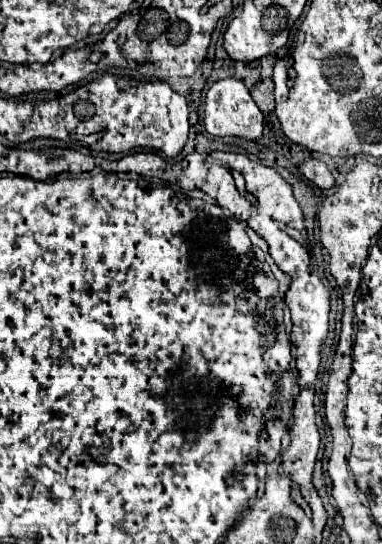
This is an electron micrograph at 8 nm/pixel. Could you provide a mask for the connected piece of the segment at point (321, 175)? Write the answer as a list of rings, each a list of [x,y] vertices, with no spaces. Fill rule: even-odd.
[[[313,157],[305,159],[299,165],[299,171],[305,175],[305,179],[309,179],[319,189],[329,189],[335,185],[335,179],[333,179],[331,171],[327,169],[327,163],[321,159],[313,159]]]

